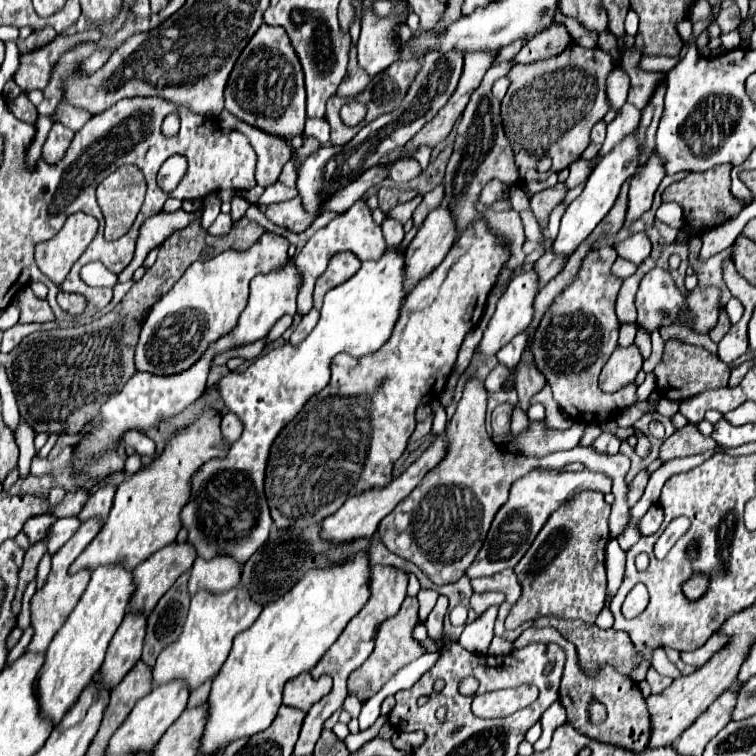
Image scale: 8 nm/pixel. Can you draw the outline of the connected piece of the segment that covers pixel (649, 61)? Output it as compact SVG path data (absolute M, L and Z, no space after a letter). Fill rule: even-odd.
M642 56L640 68L642 70L654 70L654 72L668 72L678 64L680 58L668 58L668 56Z

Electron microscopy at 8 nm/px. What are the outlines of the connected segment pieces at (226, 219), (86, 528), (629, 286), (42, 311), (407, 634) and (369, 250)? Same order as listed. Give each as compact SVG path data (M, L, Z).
M218 214L218 218L214 220L214 224L208 228L210 234L226 234L232 228L232 220L230 214Z
M94 518L94 520L86 520L82 522L82 526L78 528L78 532L52 556L52 570L48 574L48 580L46 584L36 590L36 594L32 596L30 600L30 612L32 612L32 628L34 628L34 636L32 636L32 642L26 646L26 654L28 652L46 652L48 644L52 642L54 634L60 630L60 626L66 622L66 618L70 616L70 612L76 608L80 596L84 594L88 582L90 582L90 570L80 570L78 574L70 576L68 574L68 568L70 564L78 558L78 554L90 544L90 540L100 532L104 520L100 518Z
M646 258L636 274L632 274L630 278L624 280L620 292L618 292L618 300L616 300L616 316L620 322L634 322L638 312L636 312L636 304L634 304L634 298L636 298L636 290L638 290L638 284L640 280L644 278L646 272L650 272L654 268L654 260L652 258Z
M22 288L16 294L16 300L18 300L20 310L20 323L45 323L54 320L54 314L52 314L48 302L34 296L34 292L30 288Z
M406 598L400 612L394 616L394 618L388 618L380 624L378 628L378 634L376 634L376 648L374 652L370 654L370 658L350 674L348 678L348 692L356 694L362 702L368 700L370 696L374 696L400 668L408 666L412 660L420 658L426 648L414 640L412 632L414 632L414 626L418 624L418 598Z
M364 200L354 202L352 208L348 208L348 212L344 212L342 216L336 216L330 224L326 224L324 228L320 228L310 240L308 244L302 248L302 252L296 258L296 268L300 274L300 290L298 290L298 310L302 314L306 314L312 308L312 290L314 290L314 282L316 278L326 270L328 260L342 250L350 250L354 252L362 262L364 260L378 260L384 252L386 252L386 244L384 244L384 236L380 226L372 220L372 212L366 208Z

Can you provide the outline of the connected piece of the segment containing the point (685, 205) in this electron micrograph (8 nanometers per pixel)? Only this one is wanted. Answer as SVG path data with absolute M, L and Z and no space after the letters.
M722 164L722 166L710 168L710 172L690 172L686 178L670 184L662 192L662 202L680 204L684 210L686 226L690 226L694 234L704 234L706 230L736 218L744 208L742 200L734 200L730 192L730 170L732 170L732 164Z

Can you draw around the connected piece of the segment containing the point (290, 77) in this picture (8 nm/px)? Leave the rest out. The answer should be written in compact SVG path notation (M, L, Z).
M262 24L238 56L224 92L226 110L240 120L282 138L302 134L306 122L304 72L282 26Z

